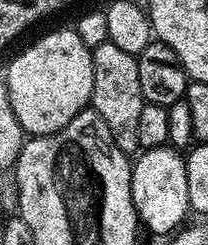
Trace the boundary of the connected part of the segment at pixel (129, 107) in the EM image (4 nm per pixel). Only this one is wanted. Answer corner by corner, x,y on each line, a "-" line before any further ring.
111,43
100,44
92,49
93,54
93,98
92,111
97,112
111,130
115,142
127,154
133,154
141,148
139,140
139,118
143,114
145,99
139,88
139,66
136,56
119,50

